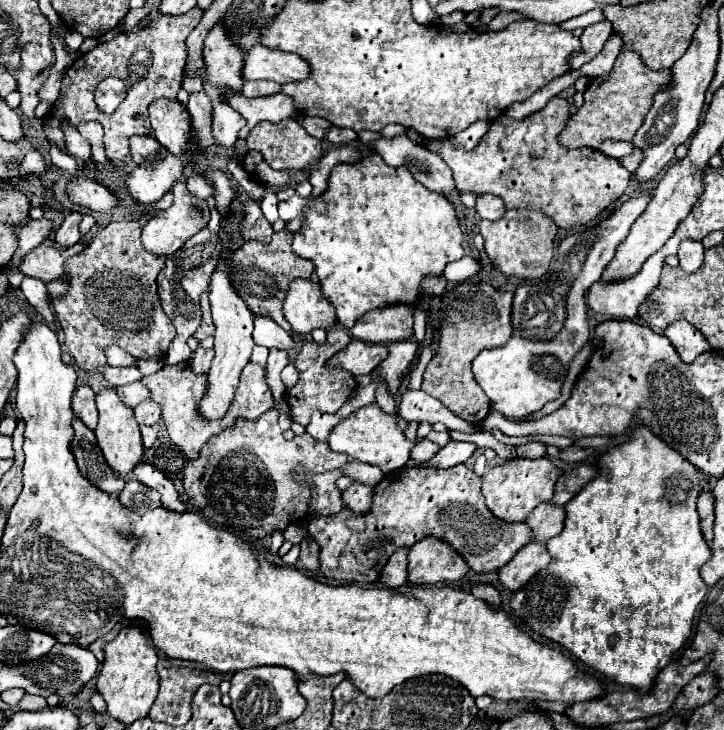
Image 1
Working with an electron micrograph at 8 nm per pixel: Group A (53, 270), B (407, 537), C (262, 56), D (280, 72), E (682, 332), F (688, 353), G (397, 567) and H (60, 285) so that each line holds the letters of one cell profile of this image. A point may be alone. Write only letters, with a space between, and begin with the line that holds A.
A
B
C D
E F
G
H

